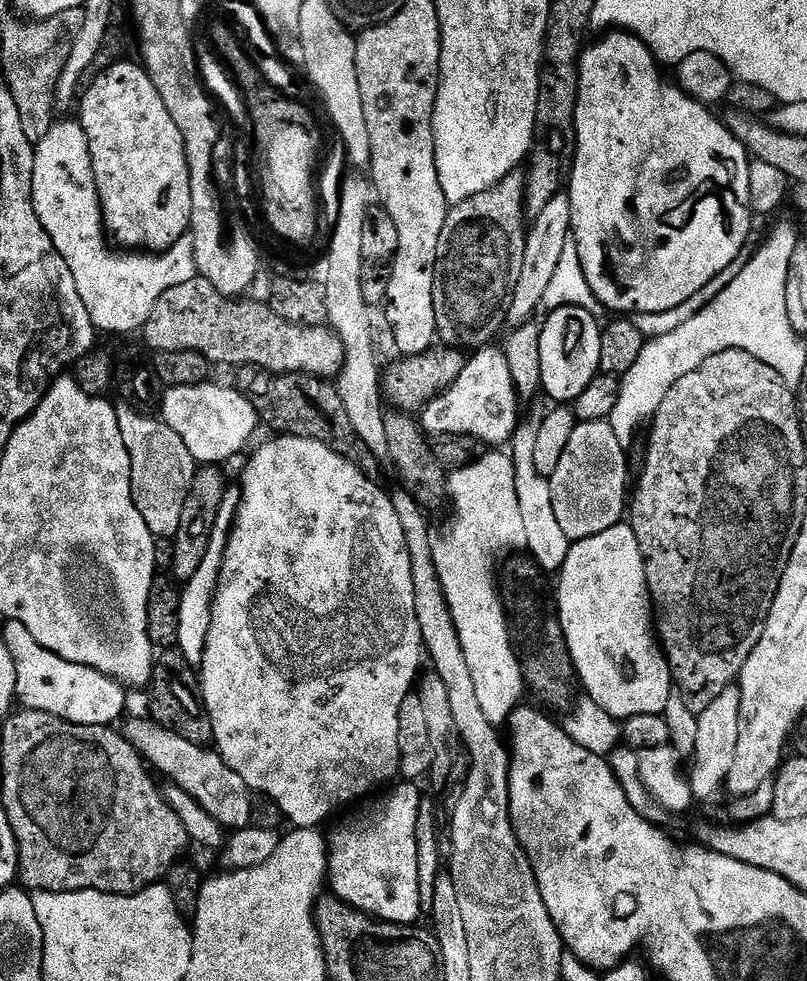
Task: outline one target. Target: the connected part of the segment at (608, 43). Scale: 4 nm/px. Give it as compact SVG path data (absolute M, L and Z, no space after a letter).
M612 30L601 40L596 40L592 45L585 47L581 51L578 57L578 87L576 89L576 153L575 159L572 162L572 178L568 182L566 193L570 200L570 210L572 211L572 226L571 226L571 239L575 240L576 246L580 251L580 262L582 264L582 270L586 274L588 279L588 285L590 290L594 290L595 297L598 298L605 306L605 309L612 314L639 314L641 312L661 312L662 310L674 310L678 306L682 306L690 298L694 298L699 292L704 291L713 283L712 279L715 276L720 276L736 259L740 256L740 251L744 248L744 243L748 240L748 235L752 232L752 219L754 219L754 213L750 207L750 201L752 195L748 189L748 181L746 179L748 170L750 167L750 153L747 148L744 147L744 143L737 138L734 133L728 128L727 123L723 119L719 120L716 116L711 116L709 109L705 105L701 104L699 100L693 100L683 88L672 84L668 80L664 80L661 65L658 63L655 56L652 55L652 51L646 47L638 37L632 35L631 32L625 32L623 30Z

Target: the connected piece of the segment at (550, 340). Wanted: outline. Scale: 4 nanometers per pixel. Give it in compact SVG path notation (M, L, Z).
M552 310L547 313L548 321L543 321L541 336L541 384L543 395L548 395L552 402L574 402L586 391L600 372L600 359L602 358L602 342L600 333L602 331L599 323L589 322L583 315L569 314L564 310Z

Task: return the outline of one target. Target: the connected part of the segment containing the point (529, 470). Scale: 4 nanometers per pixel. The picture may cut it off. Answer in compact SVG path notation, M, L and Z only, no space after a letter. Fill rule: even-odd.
M534 408L530 416L527 415L517 425L516 432L510 441L510 455L515 466L516 494L518 494L518 504L520 504L521 517L525 525L527 551L543 571L551 574L563 569L572 542L566 538L554 515L551 481L538 472L534 460L538 432L547 413L546 408Z

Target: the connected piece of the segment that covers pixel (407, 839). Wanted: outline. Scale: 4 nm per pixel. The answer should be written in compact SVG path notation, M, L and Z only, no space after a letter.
M412 782L393 783L385 796L369 799L361 812L327 837L327 883L331 891L352 908L386 924L412 926L419 921L422 877L415 830L422 794L416 788Z

